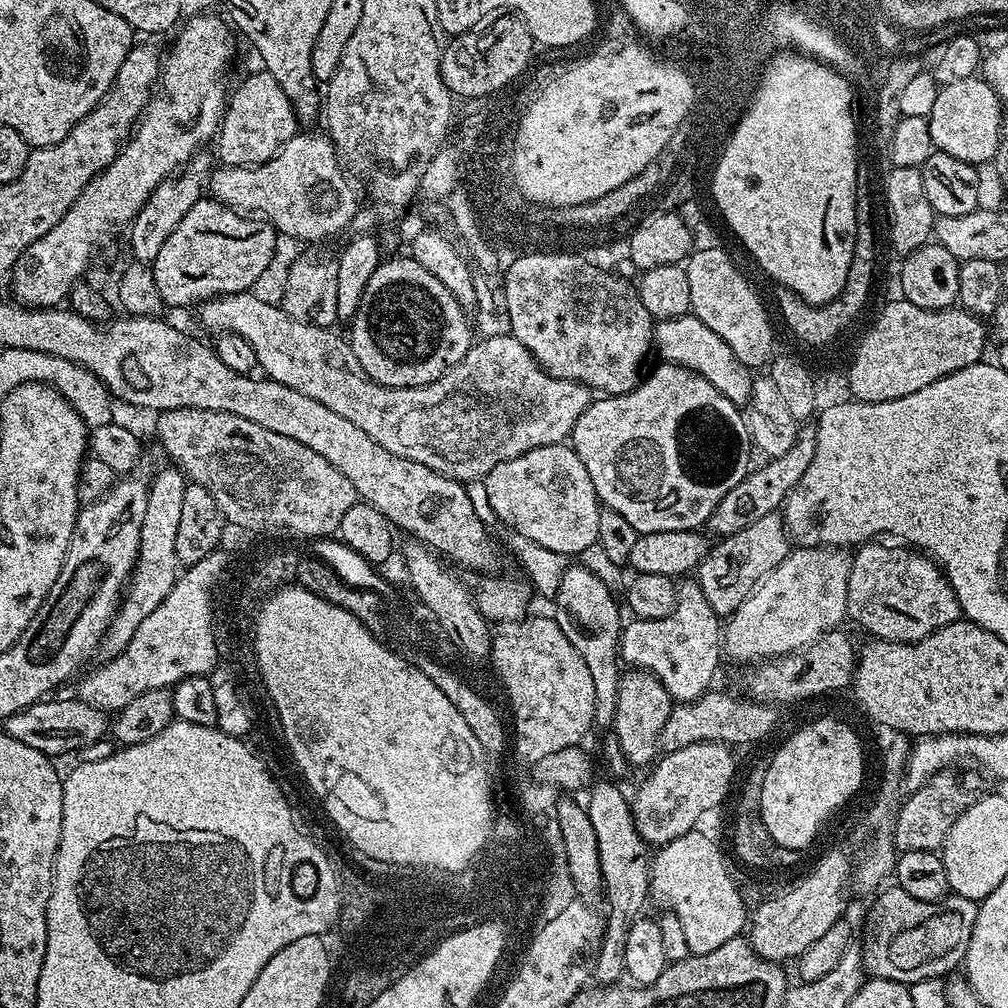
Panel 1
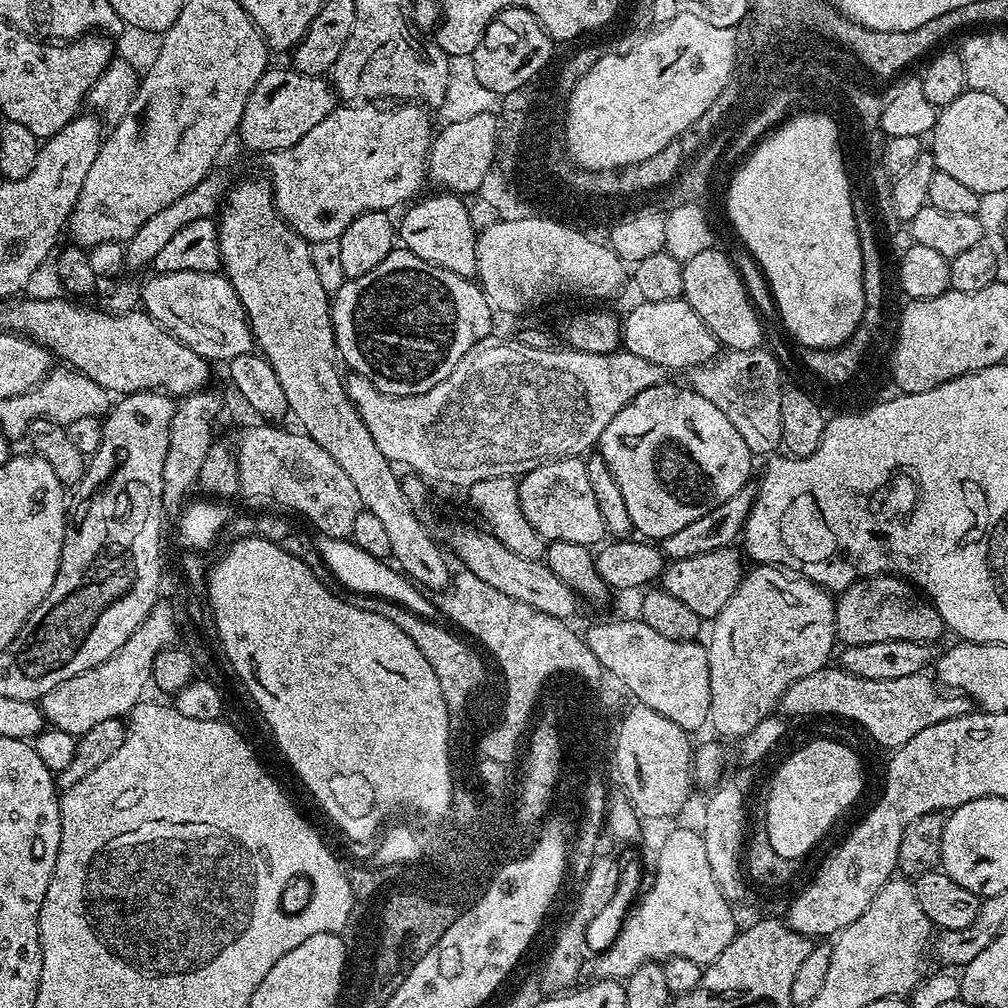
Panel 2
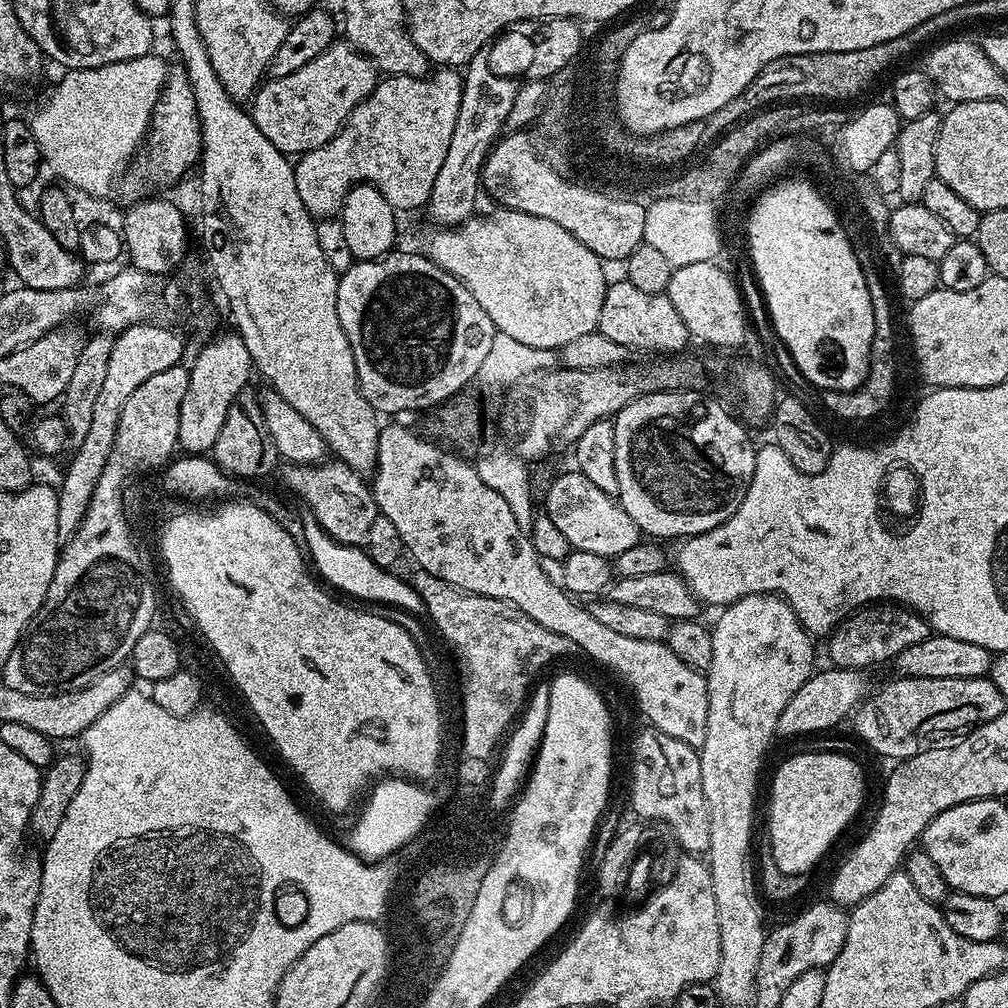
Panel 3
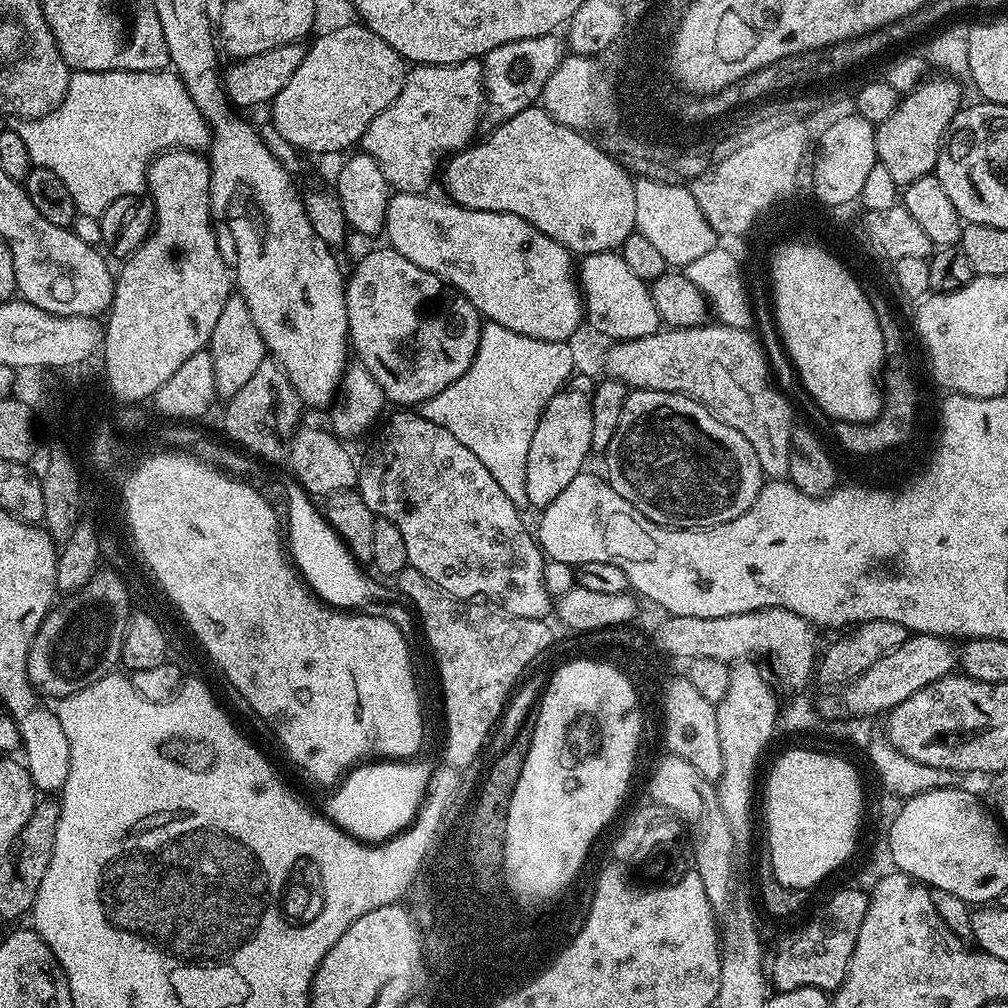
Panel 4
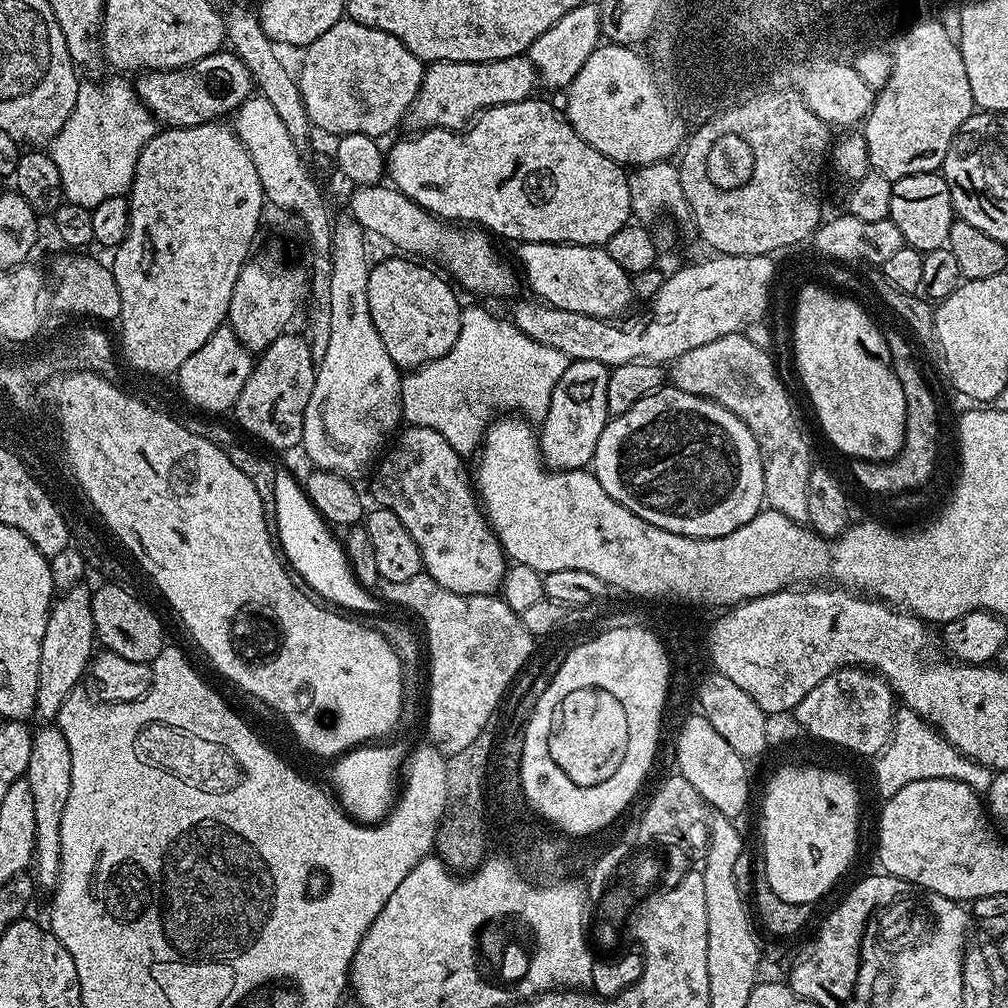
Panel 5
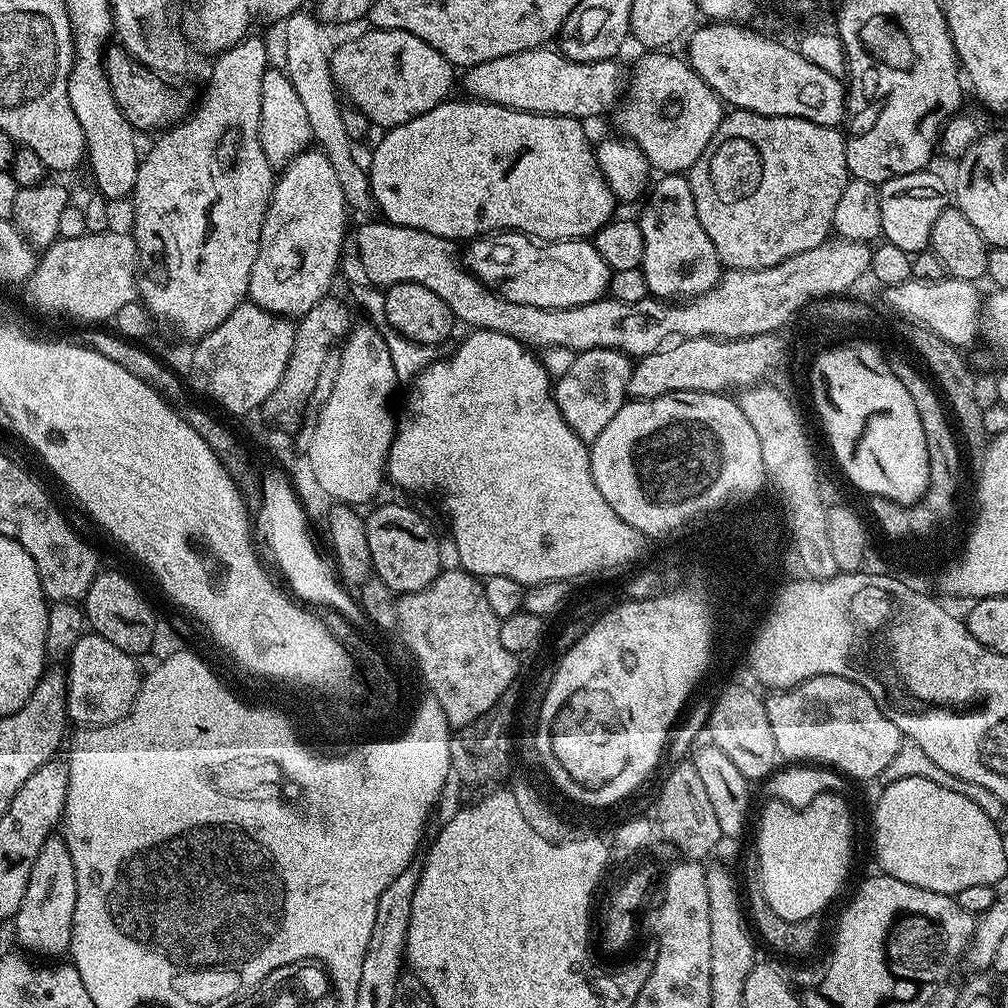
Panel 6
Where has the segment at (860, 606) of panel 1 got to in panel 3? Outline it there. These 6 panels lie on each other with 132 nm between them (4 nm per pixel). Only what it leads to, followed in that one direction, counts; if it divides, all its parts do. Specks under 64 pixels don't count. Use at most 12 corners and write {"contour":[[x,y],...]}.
{"contour":[[876,602],[826,640],[838,668],[889,663],[929,635],[911,608]]}

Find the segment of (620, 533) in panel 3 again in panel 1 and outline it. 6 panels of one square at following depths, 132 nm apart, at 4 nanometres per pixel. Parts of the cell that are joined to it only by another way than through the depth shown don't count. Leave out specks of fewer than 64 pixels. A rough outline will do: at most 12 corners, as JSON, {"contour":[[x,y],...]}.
{"contour":[[567,443],[483,476],[497,521],[565,558],[602,507]]}

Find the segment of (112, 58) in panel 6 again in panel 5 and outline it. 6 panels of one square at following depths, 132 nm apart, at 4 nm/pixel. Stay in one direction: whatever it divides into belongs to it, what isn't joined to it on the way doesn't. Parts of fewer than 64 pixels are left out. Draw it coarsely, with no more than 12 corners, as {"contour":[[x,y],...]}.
{"contour":[[221,50],[135,77],[161,125],[228,118],[253,95],[246,62]]}

